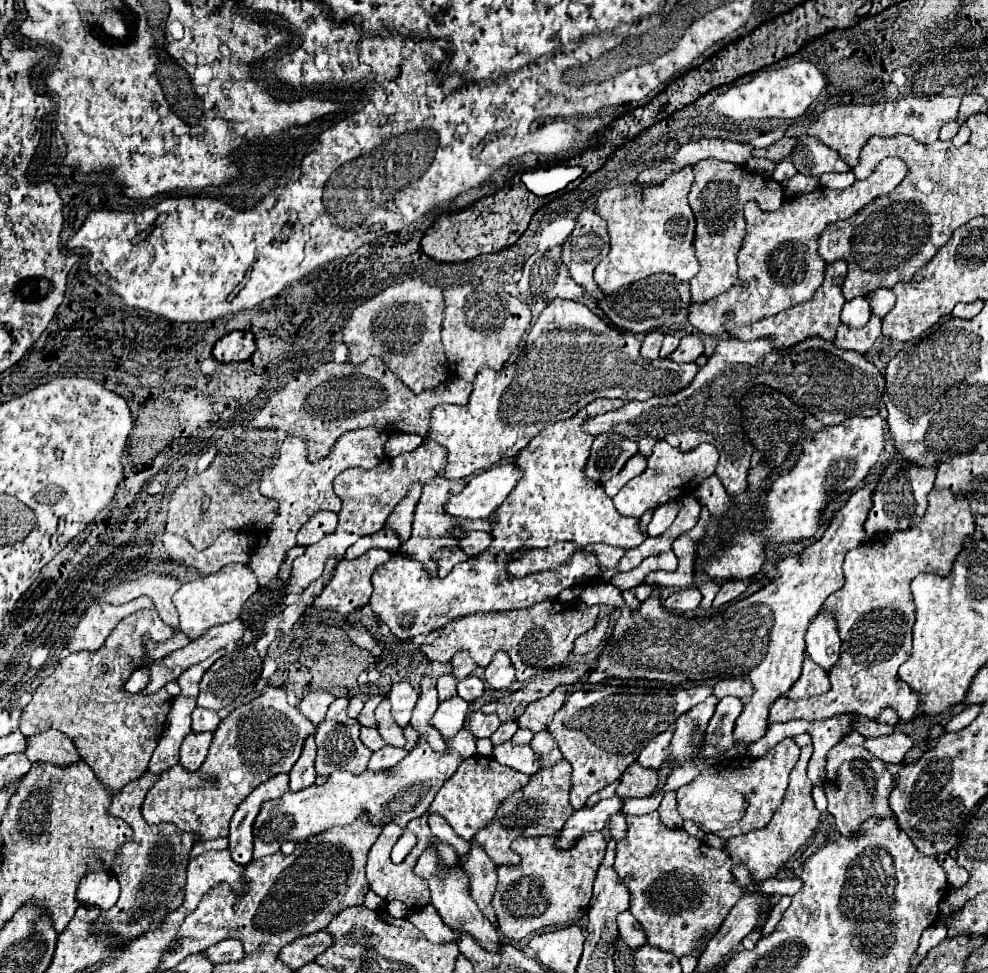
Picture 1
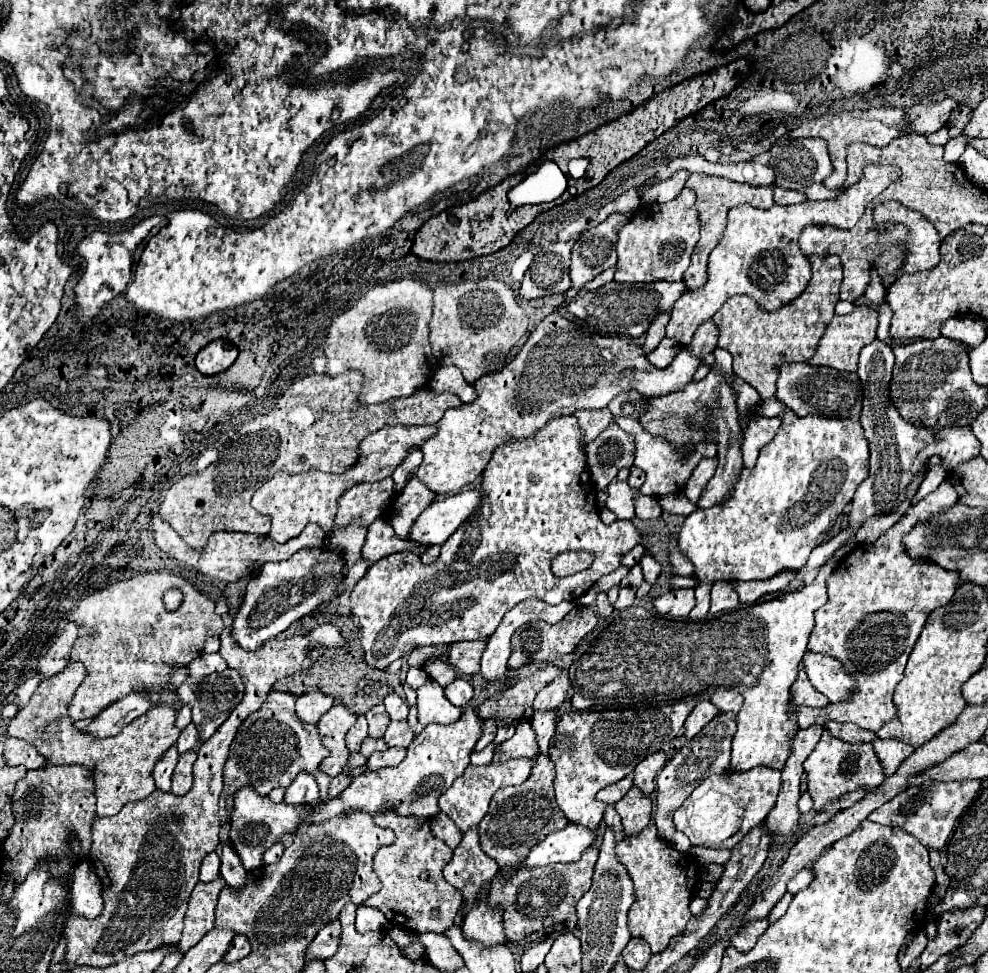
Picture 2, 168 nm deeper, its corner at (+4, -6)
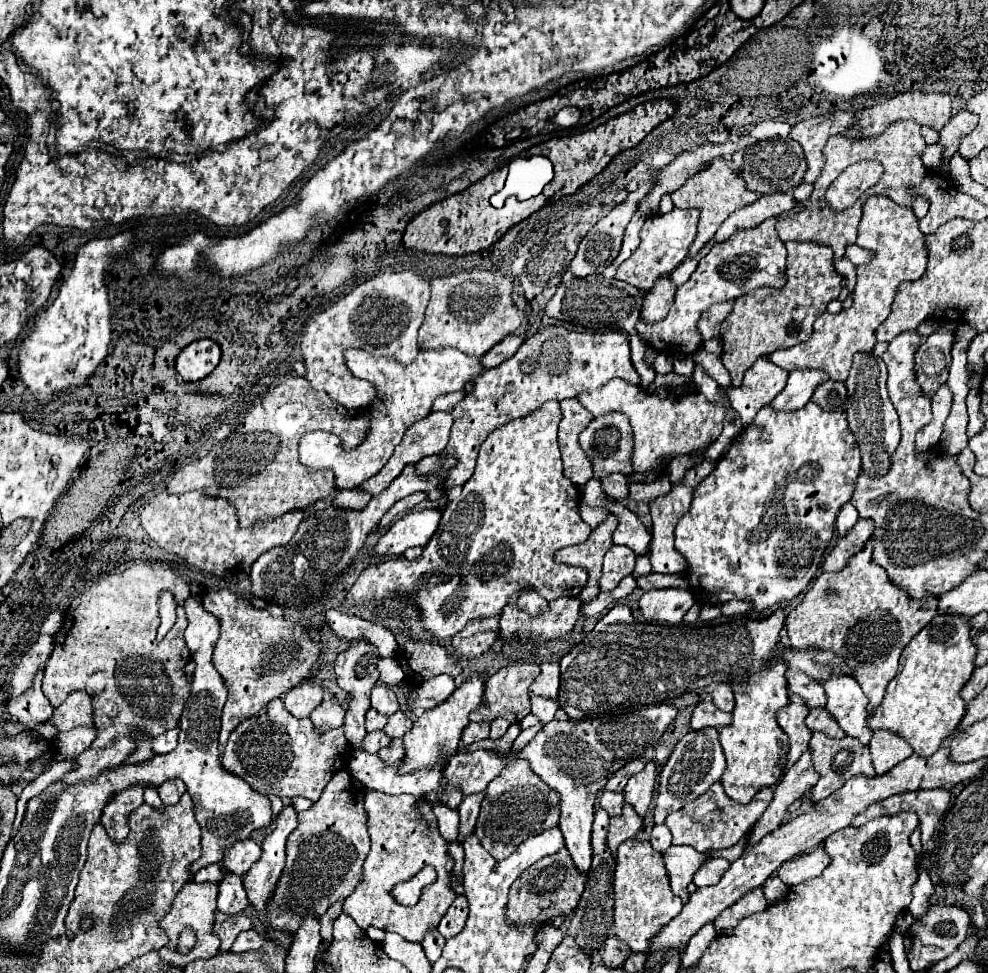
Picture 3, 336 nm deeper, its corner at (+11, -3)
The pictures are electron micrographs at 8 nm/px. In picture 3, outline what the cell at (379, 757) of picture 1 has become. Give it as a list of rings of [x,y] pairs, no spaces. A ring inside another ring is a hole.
[[[393,739],[387,747],[383,747],[379,753],[381,761],[385,765],[397,765],[403,759],[403,741],[401,739]]]

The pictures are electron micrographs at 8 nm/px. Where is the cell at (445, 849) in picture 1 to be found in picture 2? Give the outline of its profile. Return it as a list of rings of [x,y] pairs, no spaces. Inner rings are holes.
[[[392,810],[376,814],[374,822],[382,828],[392,828],[396,840],[390,846],[382,846],[374,856],[374,872],[378,874],[382,888],[378,894],[370,896],[362,906],[378,908],[386,920],[392,920],[416,934],[424,932],[446,932],[452,926],[458,906],[462,904],[462,892],[450,886],[442,870],[452,858],[452,850],[432,834],[428,818],[398,816]],[[428,870],[430,878],[422,880],[420,872]]]

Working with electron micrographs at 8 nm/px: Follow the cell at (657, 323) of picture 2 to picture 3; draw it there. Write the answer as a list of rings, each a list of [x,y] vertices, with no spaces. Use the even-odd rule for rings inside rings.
[[[661,277],[653,289],[649,291],[649,295],[643,301],[643,309],[641,309],[641,319],[647,325],[659,323],[671,309],[671,301],[675,297],[675,285],[671,285],[669,277]]]

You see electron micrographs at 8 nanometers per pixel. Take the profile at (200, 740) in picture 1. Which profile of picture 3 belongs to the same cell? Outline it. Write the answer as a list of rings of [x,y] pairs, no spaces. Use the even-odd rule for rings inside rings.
[[[169,779],[159,787],[159,797],[163,805],[175,805],[183,793],[185,793],[185,783],[181,779]]]

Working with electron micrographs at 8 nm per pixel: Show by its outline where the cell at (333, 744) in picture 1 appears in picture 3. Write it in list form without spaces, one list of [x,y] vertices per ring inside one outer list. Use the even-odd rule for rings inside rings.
[[[323,701],[313,713],[311,713],[311,721],[315,725],[317,731],[329,731],[333,727],[343,725],[343,717],[345,717],[345,707],[341,707],[335,701]]]

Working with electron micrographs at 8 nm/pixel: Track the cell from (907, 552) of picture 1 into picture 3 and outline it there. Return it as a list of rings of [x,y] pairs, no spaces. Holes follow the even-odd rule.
[[[869,537],[863,549],[855,553],[841,571],[821,573],[801,597],[795,619],[793,615],[787,619],[793,649],[823,649],[843,659],[869,699],[869,715],[881,703],[885,687],[895,677],[901,651],[933,619],[939,607],[937,597],[913,599],[905,589],[891,585],[887,571],[873,563],[873,545],[875,537]]]

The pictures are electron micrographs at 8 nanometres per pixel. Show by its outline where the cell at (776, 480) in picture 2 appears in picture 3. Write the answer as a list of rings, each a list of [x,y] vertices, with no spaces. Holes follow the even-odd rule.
[[[811,401],[803,409],[791,411],[791,413],[783,413],[783,411],[775,411],[771,407],[763,407],[757,413],[753,425],[743,429],[741,435],[733,441],[731,449],[717,461],[715,471],[697,485],[689,511],[679,519],[677,527],[675,527],[675,549],[689,563],[687,579],[689,579],[691,591],[695,593],[695,599],[699,603],[711,603],[711,605],[721,605],[729,599],[753,599],[753,609],[763,611],[763,609],[767,609],[775,603],[789,601],[789,599],[797,597],[799,593],[803,593],[809,587],[809,583],[819,575],[819,567],[823,563],[825,547],[833,537],[835,517],[837,517],[841,505],[851,499],[859,471],[861,471],[859,445],[857,445],[853,433],[849,431],[849,427],[847,427],[845,411],[823,411],[819,405],[815,405]]]

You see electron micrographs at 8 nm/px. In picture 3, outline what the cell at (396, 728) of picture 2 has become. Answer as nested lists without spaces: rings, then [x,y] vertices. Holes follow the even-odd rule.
[[[397,711],[397,713],[393,713],[389,717],[389,721],[387,721],[387,725],[385,725],[383,731],[387,733],[387,737],[395,739],[395,737],[403,737],[411,727],[413,727],[413,719],[409,719],[407,713]]]

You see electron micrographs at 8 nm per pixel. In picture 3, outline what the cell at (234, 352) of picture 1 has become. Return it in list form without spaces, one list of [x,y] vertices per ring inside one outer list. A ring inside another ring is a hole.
[[[199,339],[187,345],[177,361],[175,369],[185,381],[199,381],[207,377],[221,361],[221,347],[213,339]]]

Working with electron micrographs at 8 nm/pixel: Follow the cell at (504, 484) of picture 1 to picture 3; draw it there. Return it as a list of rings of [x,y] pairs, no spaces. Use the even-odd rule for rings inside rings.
[[[423,509],[413,511],[391,525],[391,529],[375,545],[375,555],[401,555],[405,549],[421,545],[425,547],[431,535],[437,531],[443,509]]]

